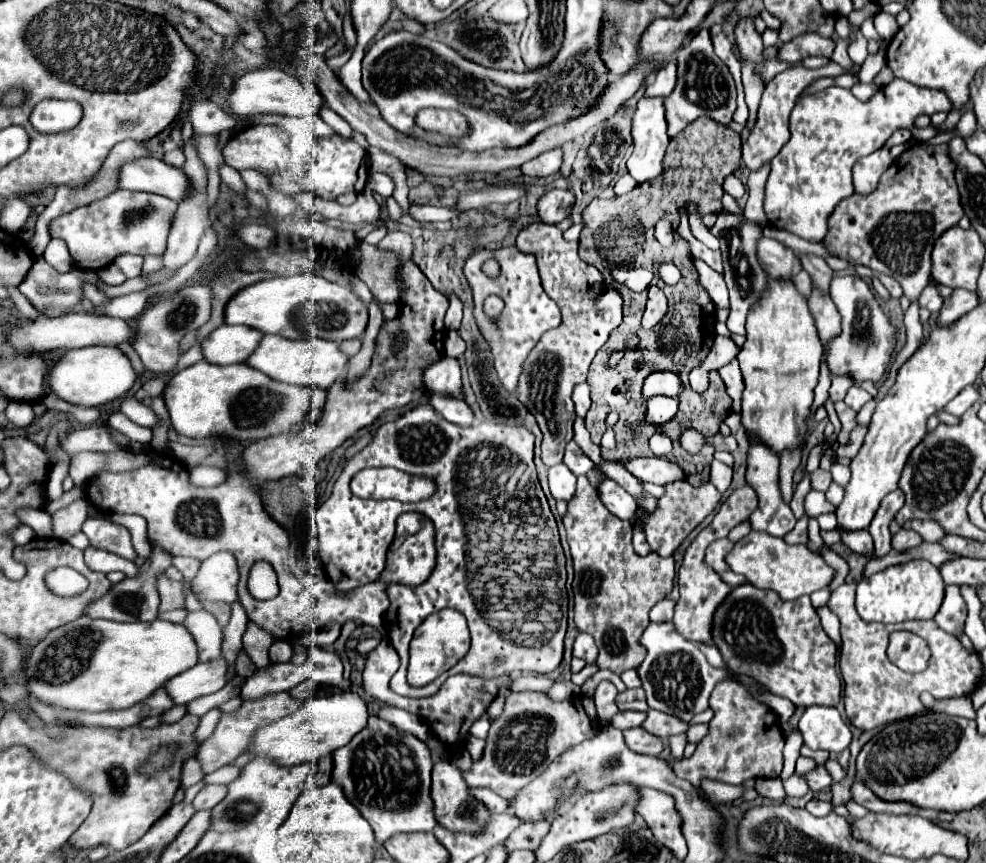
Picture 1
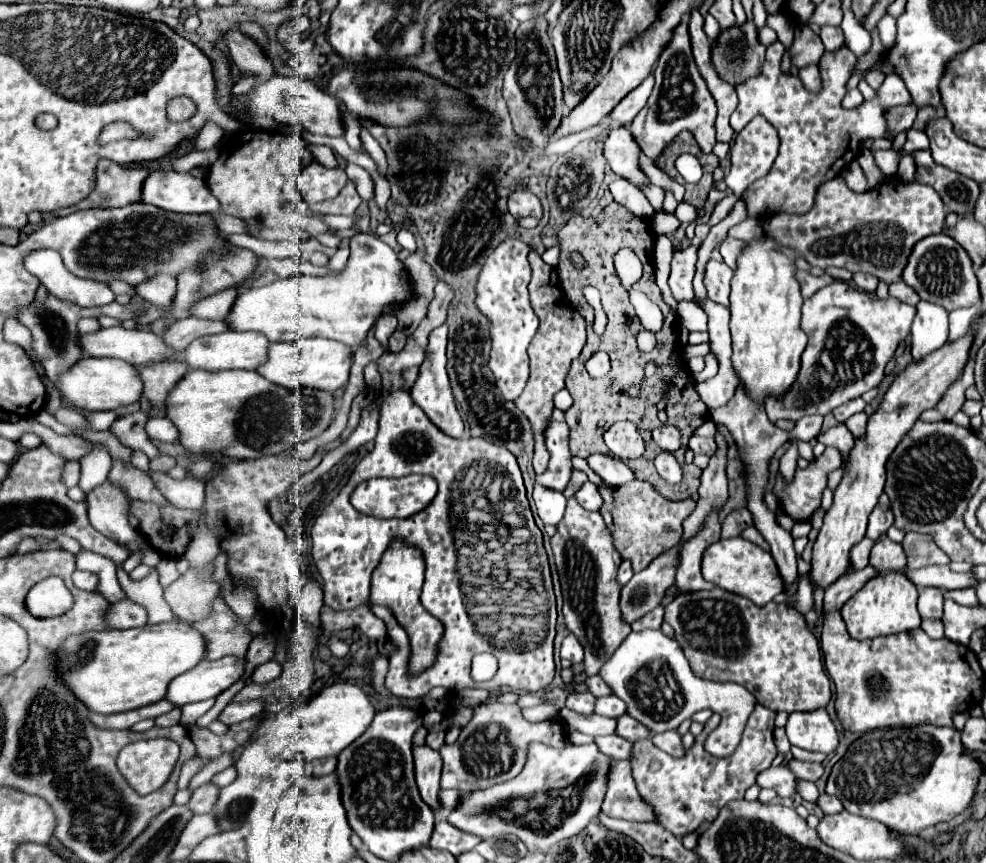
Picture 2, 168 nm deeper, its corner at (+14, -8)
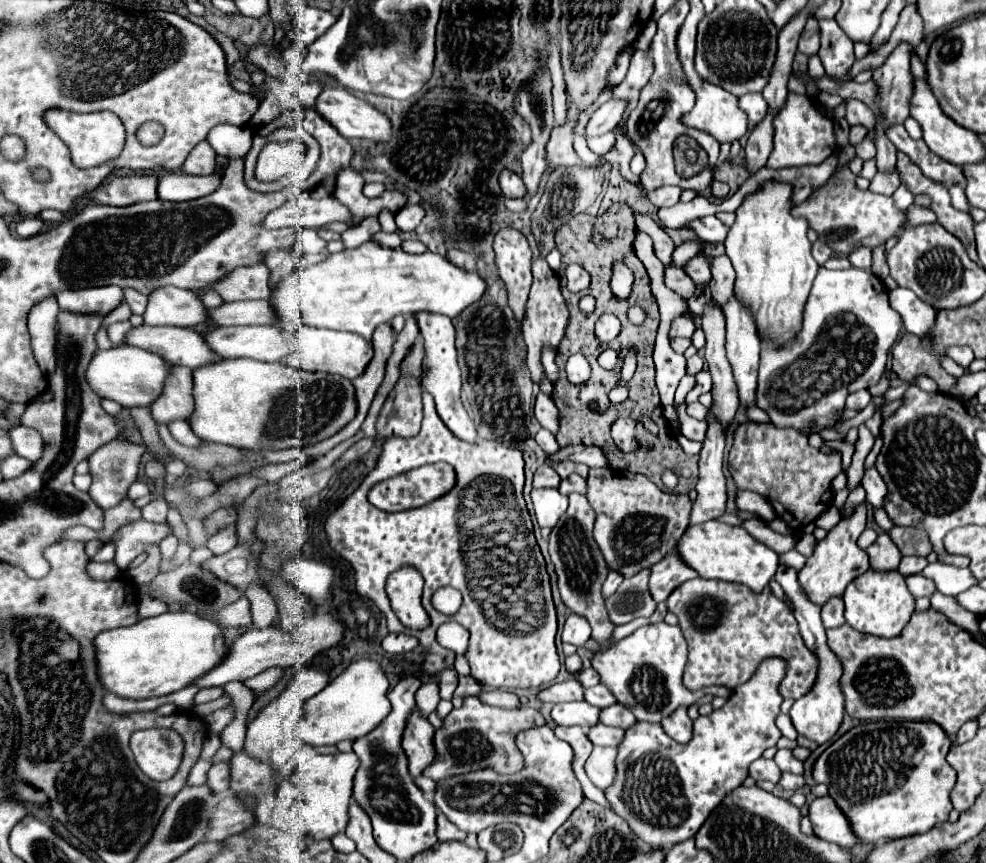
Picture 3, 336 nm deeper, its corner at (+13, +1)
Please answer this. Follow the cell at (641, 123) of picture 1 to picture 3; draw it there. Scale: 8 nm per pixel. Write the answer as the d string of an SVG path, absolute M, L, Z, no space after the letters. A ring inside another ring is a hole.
M607 132L607 134L601 134L601 136L595 136L595 138L589 138L587 140L589 148L595 152L595 154L607 154L613 150L615 146L615 134L613 132Z

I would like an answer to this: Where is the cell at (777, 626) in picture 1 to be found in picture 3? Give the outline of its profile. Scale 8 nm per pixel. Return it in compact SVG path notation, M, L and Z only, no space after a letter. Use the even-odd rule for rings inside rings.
M695 578L671 592L667 608L679 618L679 628L689 644L689 662L683 676L687 688L711 684L737 688L751 680L759 664L767 658L781 658L787 662L785 678L779 684L779 694L785 700L797 700L815 686L819 658L805 646L793 610L783 600L775 598L769 588L755 594L743 584Z

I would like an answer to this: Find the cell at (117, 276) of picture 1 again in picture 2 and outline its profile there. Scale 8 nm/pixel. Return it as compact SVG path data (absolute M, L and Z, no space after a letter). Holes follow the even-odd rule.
M52 249L34 251L26 257L26 269L40 279L40 283L60 301L68 301L80 307L100 307L114 301L114 293L108 285L80 279L68 269L64 269L64 263L60 255Z

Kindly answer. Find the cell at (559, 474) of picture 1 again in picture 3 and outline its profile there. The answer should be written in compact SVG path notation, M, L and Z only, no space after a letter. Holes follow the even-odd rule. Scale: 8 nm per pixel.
M533 488L531 500L541 528L553 528L567 510L567 498L557 488Z

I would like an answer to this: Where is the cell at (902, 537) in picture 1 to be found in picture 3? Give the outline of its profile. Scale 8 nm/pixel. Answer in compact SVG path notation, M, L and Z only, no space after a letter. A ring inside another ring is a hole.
M887 532L877 536L877 540L867 548L867 554L873 570L897 570L901 562L901 552L887 536Z

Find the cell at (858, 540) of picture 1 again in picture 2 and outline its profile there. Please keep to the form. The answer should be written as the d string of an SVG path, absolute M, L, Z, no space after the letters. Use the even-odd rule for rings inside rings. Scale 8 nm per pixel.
M864 537L858 545L852 547L852 553L850 553L850 559L852 559L852 567L854 569L862 569L868 565L868 555L870 555L870 549L872 549L874 541Z

